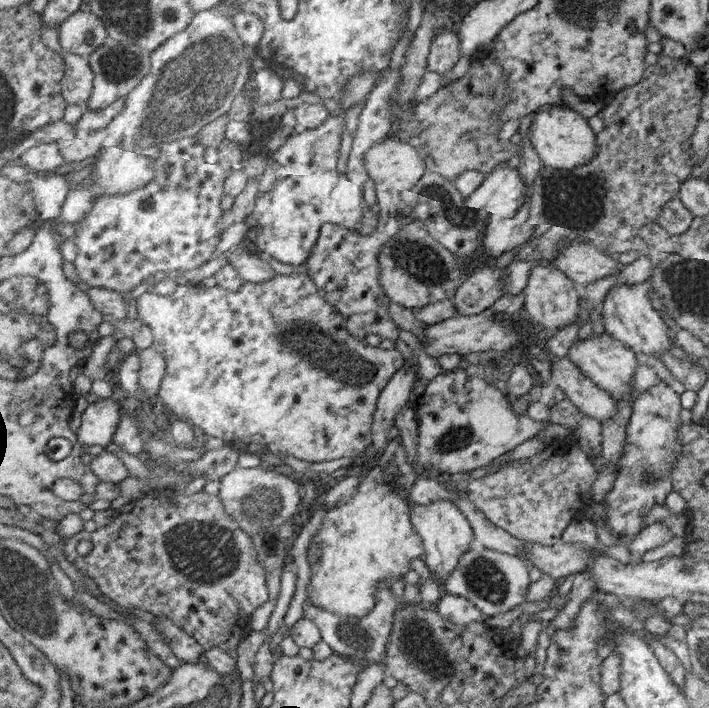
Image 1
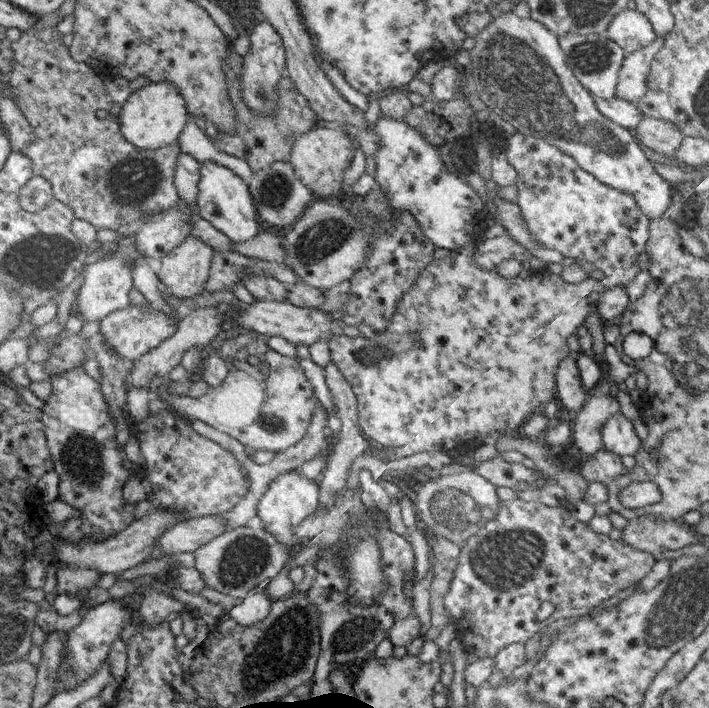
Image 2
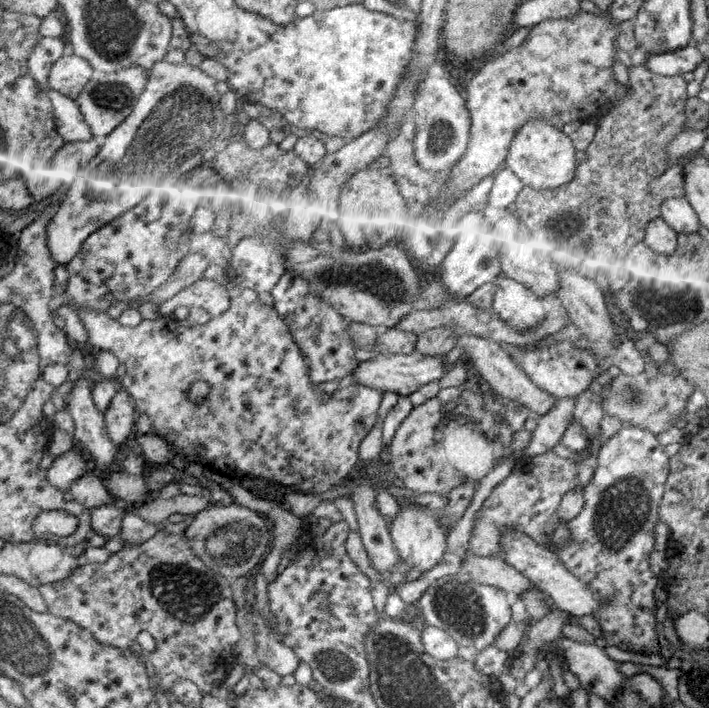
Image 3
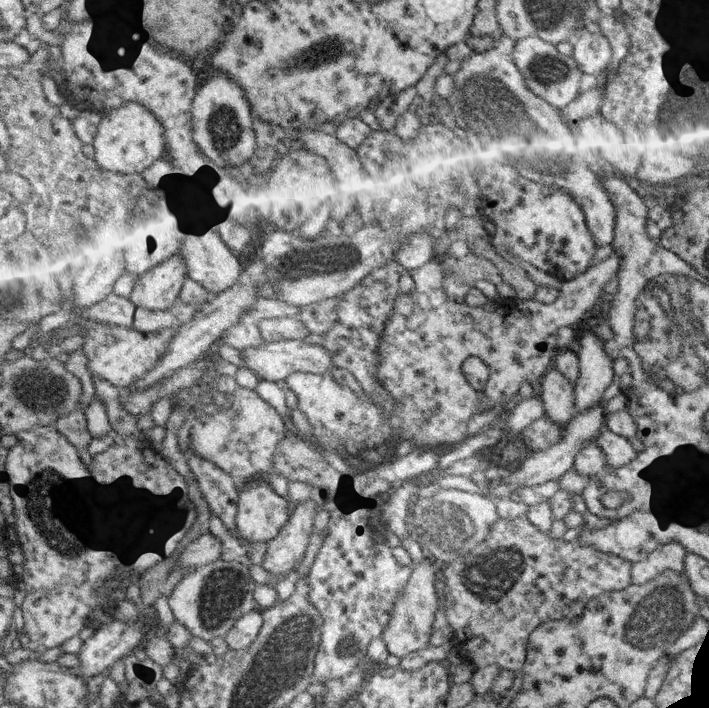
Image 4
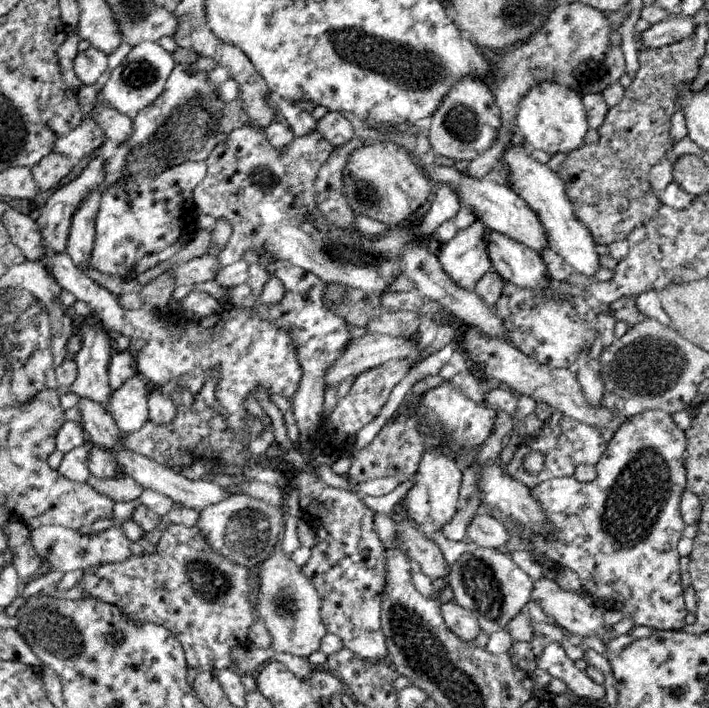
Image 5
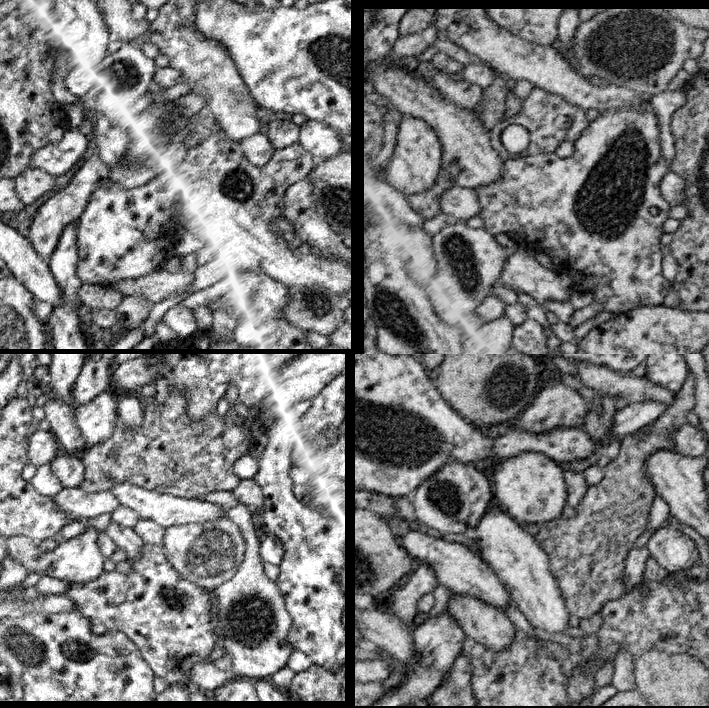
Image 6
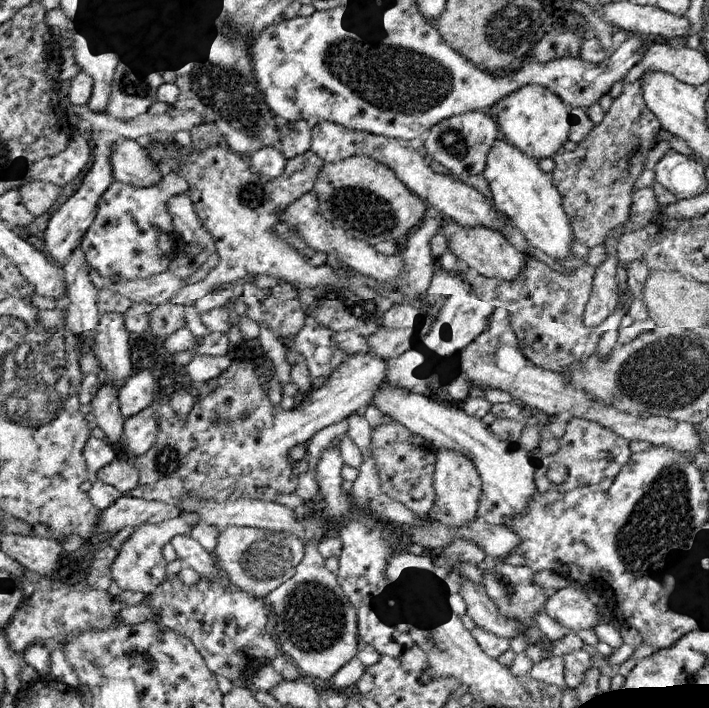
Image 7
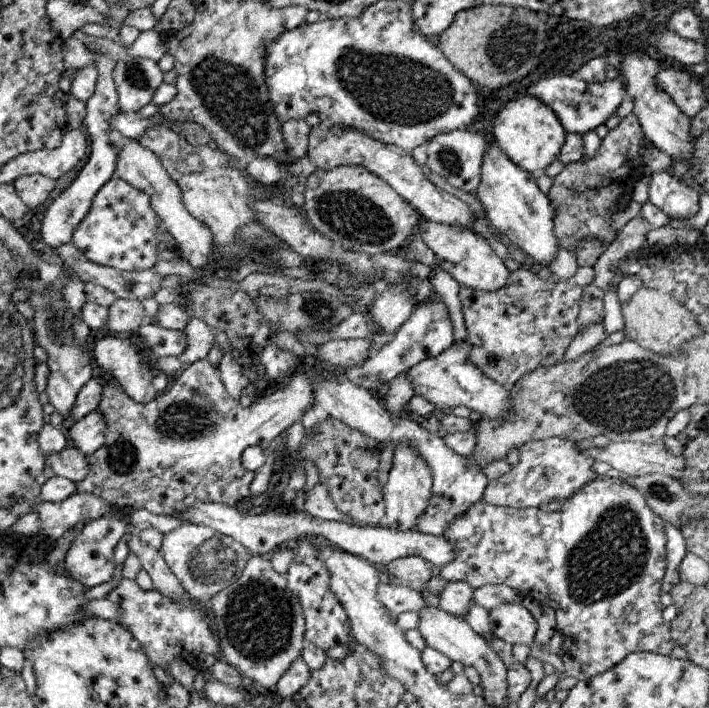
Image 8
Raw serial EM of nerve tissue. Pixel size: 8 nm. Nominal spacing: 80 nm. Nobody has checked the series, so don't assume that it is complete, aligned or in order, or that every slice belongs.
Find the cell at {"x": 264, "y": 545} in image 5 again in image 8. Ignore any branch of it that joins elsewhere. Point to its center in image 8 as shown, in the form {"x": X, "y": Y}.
{"x": 205, "y": 562}

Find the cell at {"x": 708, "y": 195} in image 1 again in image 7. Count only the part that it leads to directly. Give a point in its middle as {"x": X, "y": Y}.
{"x": 685, "y": 178}

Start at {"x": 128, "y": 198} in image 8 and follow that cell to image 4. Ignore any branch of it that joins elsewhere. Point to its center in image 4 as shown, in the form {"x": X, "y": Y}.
{"x": 542, "y": 226}

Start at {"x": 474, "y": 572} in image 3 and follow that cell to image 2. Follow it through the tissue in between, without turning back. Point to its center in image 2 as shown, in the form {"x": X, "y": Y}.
{"x": 186, "y": 537}

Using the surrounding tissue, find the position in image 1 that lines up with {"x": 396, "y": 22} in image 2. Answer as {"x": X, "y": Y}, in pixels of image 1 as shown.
{"x": 317, "y": 32}

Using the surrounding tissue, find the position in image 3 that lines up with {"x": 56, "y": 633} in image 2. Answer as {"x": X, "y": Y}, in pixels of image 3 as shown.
{"x": 650, "y": 681}

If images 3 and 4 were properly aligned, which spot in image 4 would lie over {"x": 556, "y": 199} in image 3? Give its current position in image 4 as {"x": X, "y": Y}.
{"x": 110, "y": 189}

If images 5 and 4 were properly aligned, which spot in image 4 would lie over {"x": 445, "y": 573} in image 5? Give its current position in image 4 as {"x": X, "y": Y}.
{"x": 255, "y": 584}

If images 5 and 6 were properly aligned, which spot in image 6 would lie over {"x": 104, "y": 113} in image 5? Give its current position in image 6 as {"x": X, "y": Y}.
{"x": 90, "y": 127}

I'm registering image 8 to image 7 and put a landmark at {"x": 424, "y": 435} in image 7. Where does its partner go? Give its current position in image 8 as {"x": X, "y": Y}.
{"x": 379, "y": 444}

